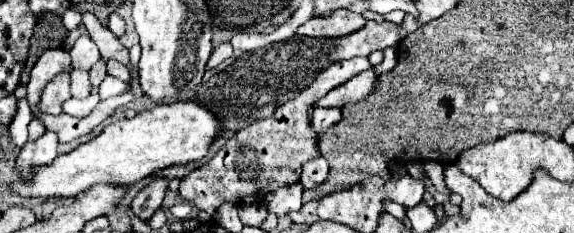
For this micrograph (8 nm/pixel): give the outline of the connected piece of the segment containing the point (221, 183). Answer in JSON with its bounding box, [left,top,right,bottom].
[179,56,371,216]

